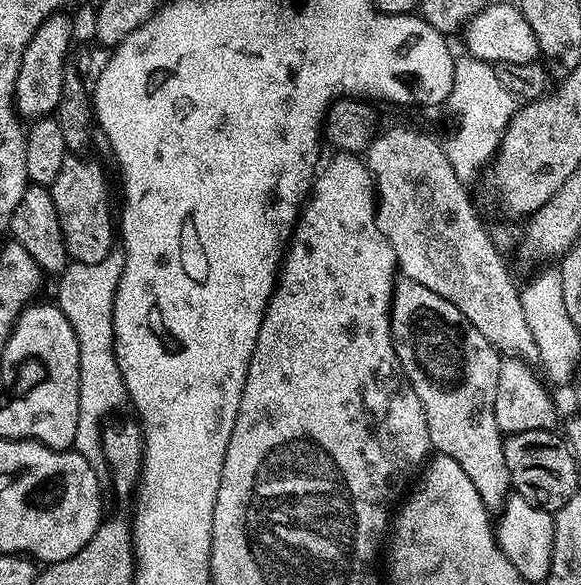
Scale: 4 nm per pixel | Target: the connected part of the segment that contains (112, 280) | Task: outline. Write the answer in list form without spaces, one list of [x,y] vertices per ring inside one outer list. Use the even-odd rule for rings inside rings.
[[[114,248],[101,262],[68,263],[58,277],[56,303],[77,334],[79,354],[78,424],[72,447],[96,468],[104,465],[103,427],[122,403],[126,403],[124,379],[115,358],[113,302],[124,270],[122,249]]]

